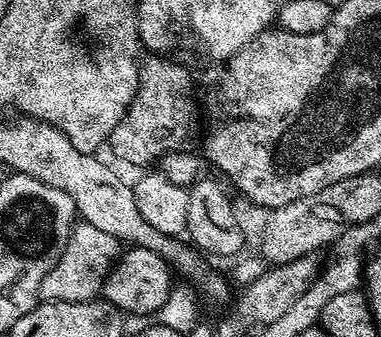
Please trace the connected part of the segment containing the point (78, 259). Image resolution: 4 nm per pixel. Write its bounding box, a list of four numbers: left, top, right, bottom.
[40,221,121,301]

